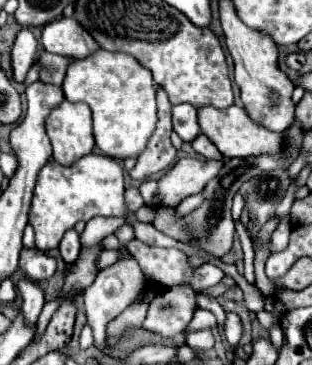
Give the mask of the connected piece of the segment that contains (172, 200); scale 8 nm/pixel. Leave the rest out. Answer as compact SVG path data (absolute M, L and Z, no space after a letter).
M179 159L159 181L153 203L157 207L177 207L185 197L201 193L201 189L211 181L223 161L199 161L199 159Z

